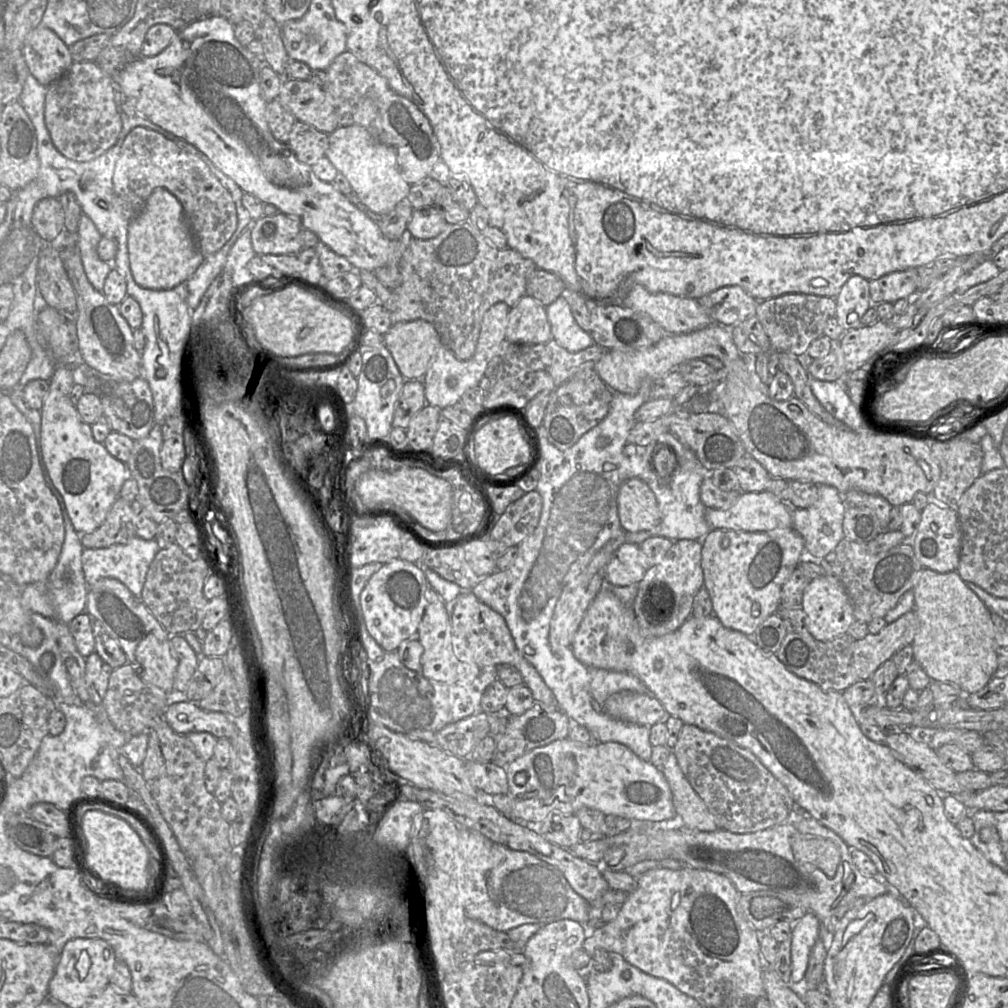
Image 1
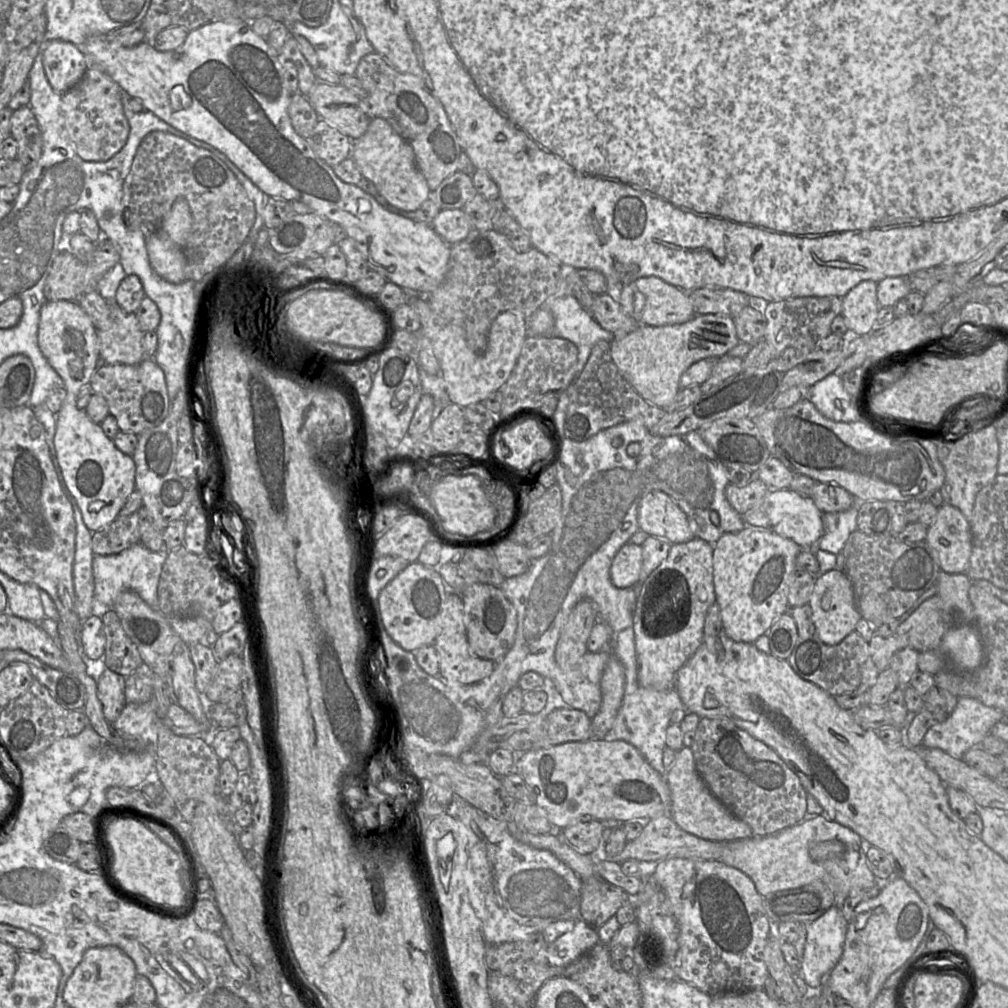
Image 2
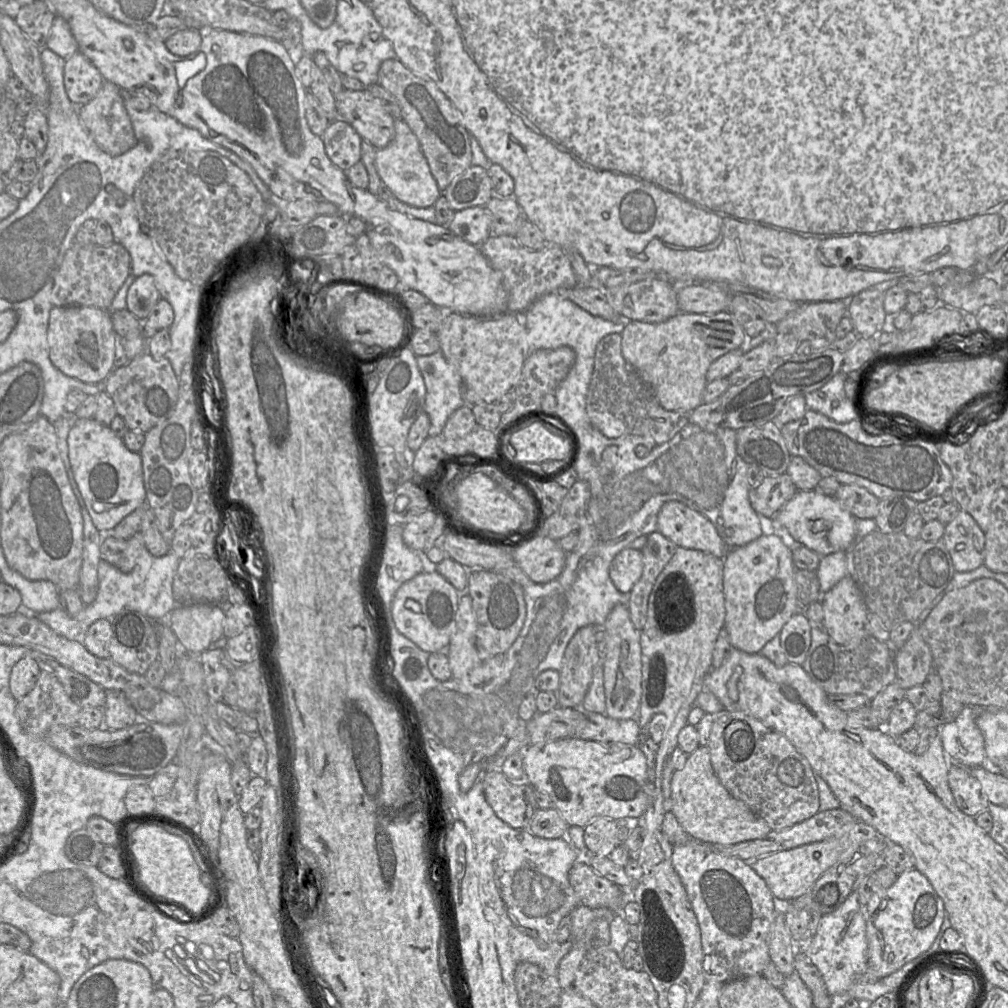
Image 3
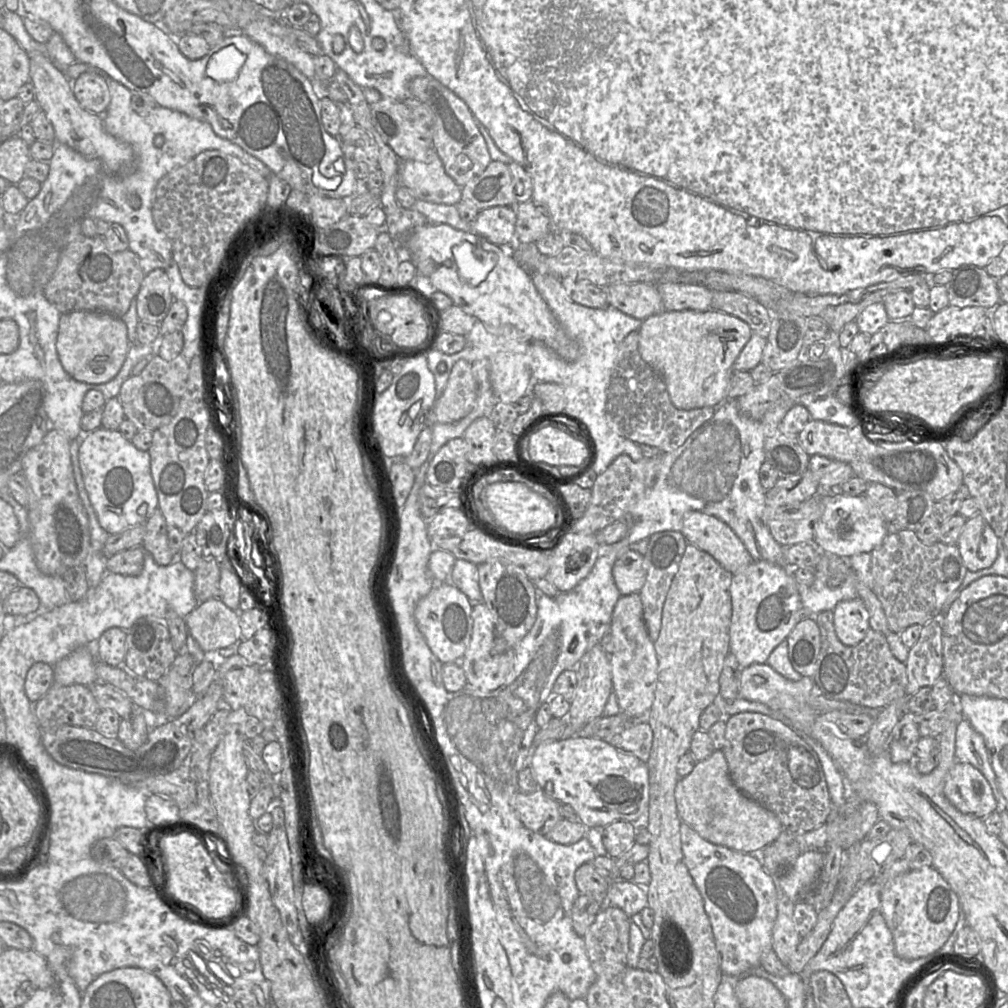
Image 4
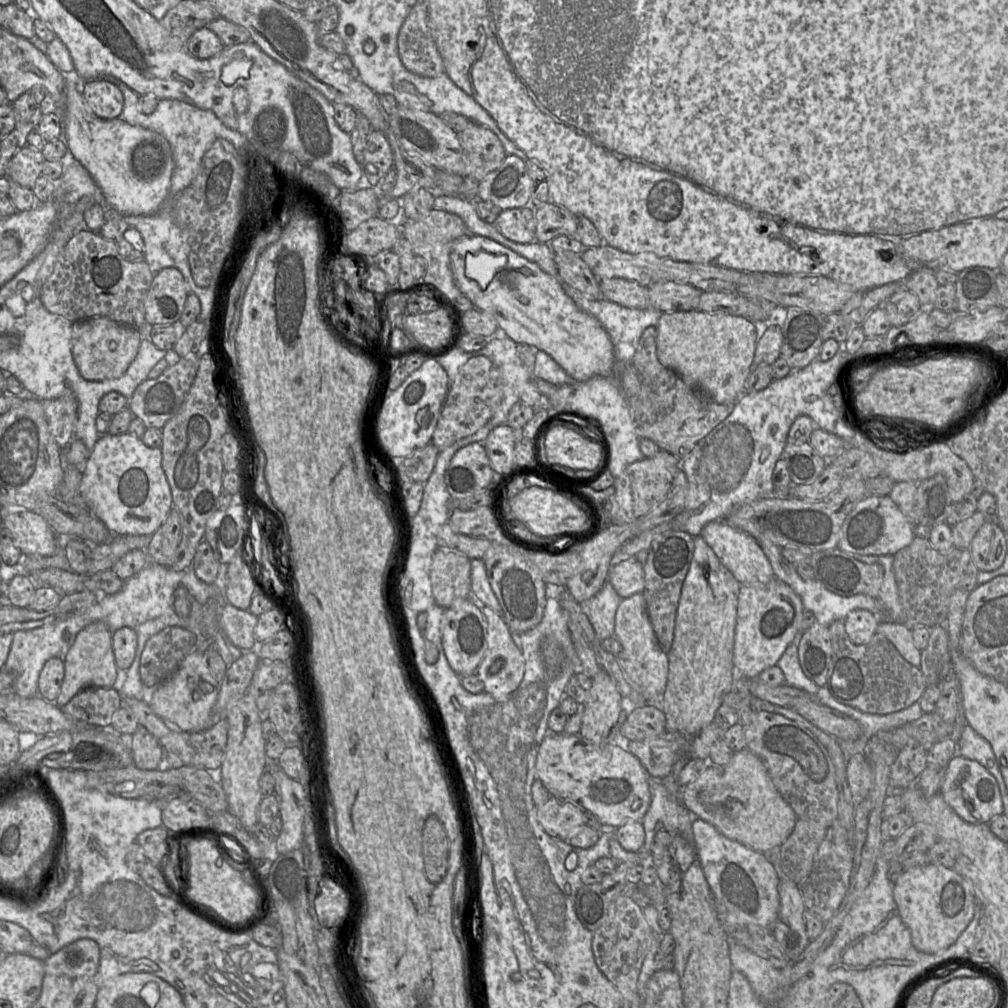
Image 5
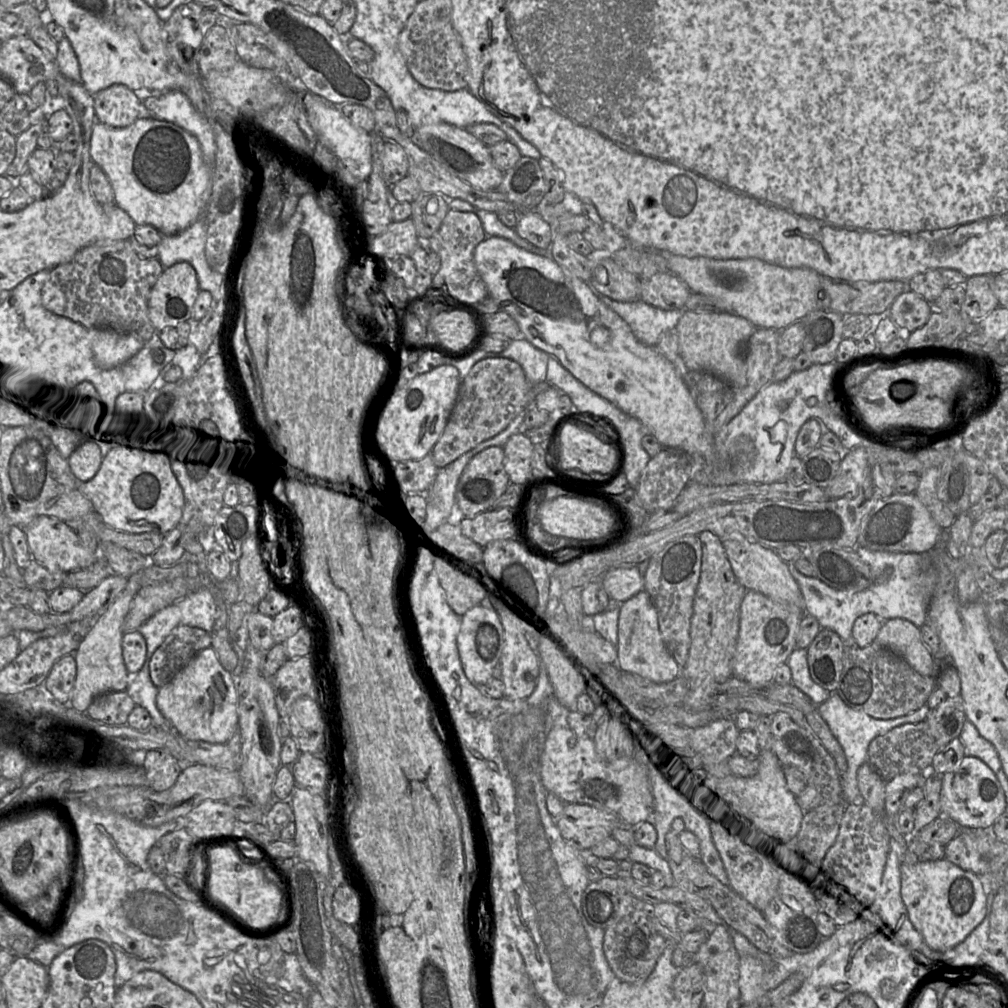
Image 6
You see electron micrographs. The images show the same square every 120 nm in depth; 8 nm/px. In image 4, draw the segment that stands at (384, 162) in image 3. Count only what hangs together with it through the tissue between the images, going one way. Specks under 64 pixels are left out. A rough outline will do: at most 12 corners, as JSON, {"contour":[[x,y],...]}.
{"contour":[[435,149],[400,162],[399,185],[417,200],[456,205],[461,187]]}

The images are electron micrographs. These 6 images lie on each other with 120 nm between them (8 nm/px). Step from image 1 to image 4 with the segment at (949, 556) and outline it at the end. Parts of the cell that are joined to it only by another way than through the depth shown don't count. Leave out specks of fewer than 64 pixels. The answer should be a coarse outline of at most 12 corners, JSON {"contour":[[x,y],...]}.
{"contour":[[981,516],[967,519],[957,547],[969,571],[989,568],[1000,538]]}

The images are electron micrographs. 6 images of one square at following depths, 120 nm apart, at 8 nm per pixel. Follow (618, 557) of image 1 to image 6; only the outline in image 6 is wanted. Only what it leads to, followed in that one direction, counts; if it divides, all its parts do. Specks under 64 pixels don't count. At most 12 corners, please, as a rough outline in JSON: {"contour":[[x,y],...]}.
{"contour":[[637,565],[602,576],[611,599],[624,603],[644,590]]}

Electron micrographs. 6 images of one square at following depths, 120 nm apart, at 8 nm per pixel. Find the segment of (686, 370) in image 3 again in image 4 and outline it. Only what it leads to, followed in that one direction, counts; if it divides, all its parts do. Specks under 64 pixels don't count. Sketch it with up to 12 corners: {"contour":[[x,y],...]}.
{"contour":[[715,309],[642,320],[638,348],[681,410],[718,407],[753,335]]}

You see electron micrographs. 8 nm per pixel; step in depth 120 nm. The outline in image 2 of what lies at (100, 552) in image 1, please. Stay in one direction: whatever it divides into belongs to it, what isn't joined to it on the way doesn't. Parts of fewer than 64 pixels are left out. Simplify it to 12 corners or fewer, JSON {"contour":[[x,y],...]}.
{"contour":[[138,542],[95,554],[92,614],[134,591],[157,609],[159,578],[169,552]]}

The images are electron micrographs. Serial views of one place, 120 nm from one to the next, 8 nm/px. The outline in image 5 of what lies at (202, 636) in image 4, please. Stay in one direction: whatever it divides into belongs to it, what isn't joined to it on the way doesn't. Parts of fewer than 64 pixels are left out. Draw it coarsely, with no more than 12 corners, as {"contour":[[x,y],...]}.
{"contour":[[226,603],[220,626],[232,644],[251,650],[258,616]]}

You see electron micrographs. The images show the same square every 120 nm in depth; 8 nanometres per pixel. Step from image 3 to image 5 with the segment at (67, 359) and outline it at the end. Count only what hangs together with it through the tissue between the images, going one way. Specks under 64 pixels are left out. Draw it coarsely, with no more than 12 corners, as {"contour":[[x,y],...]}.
{"contour":[[108,317],[73,322],[71,351],[90,381],[119,378],[141,334]]}

